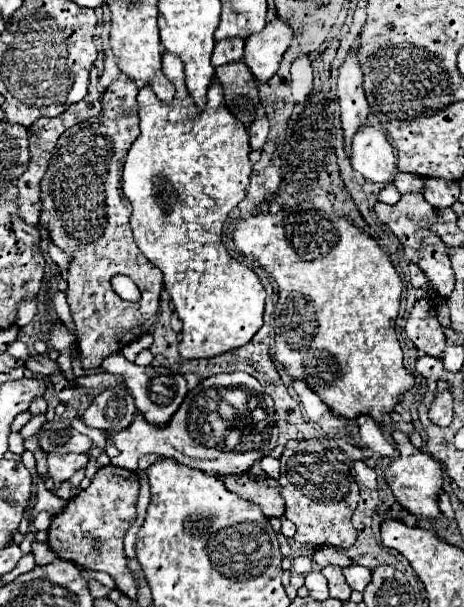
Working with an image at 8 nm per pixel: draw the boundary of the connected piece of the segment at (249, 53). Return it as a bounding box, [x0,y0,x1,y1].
[242,16,292,84]

